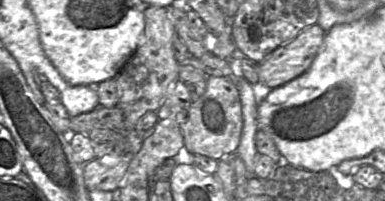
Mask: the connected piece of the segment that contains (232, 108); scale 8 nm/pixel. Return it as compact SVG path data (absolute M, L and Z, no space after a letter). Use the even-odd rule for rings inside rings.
M208 76L204 94L191 103L180 129L184 146L193 155L203 155L218 161L235 152L241 139L243 115L239 91L233 80L228 77Z

